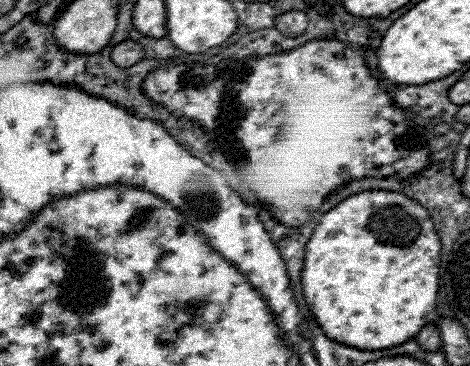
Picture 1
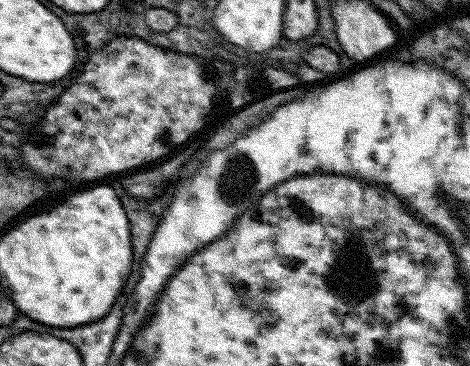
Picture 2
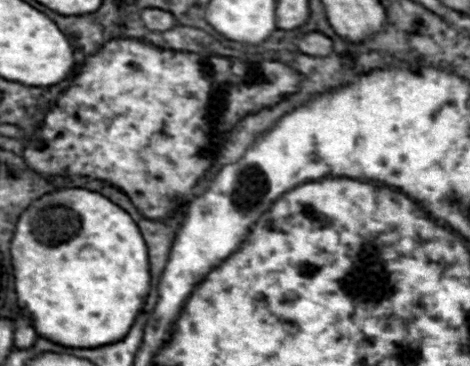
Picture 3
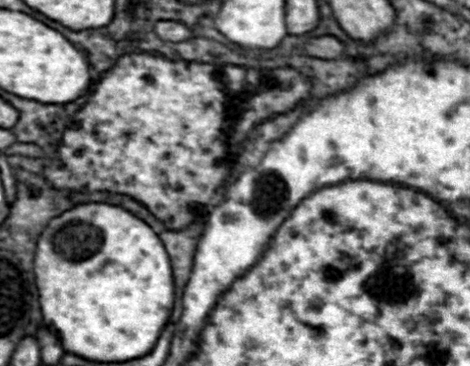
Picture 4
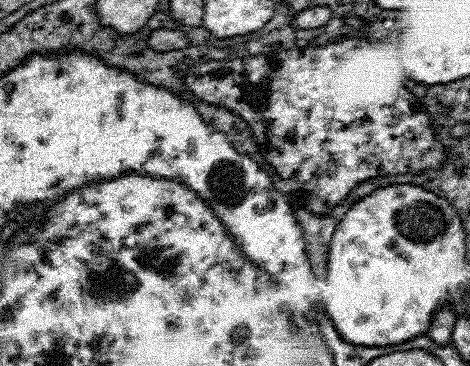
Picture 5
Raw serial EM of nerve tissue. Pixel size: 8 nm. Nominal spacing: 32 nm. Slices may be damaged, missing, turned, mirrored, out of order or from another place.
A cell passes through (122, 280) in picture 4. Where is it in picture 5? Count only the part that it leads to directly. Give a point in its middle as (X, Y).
(395, 263)

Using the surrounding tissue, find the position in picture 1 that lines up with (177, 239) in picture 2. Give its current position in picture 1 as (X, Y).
(258, 259)

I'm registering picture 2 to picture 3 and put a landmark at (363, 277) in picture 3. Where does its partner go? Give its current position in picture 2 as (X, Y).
(346, 273)

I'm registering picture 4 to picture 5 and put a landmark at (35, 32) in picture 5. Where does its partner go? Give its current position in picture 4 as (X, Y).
(453, 32)

